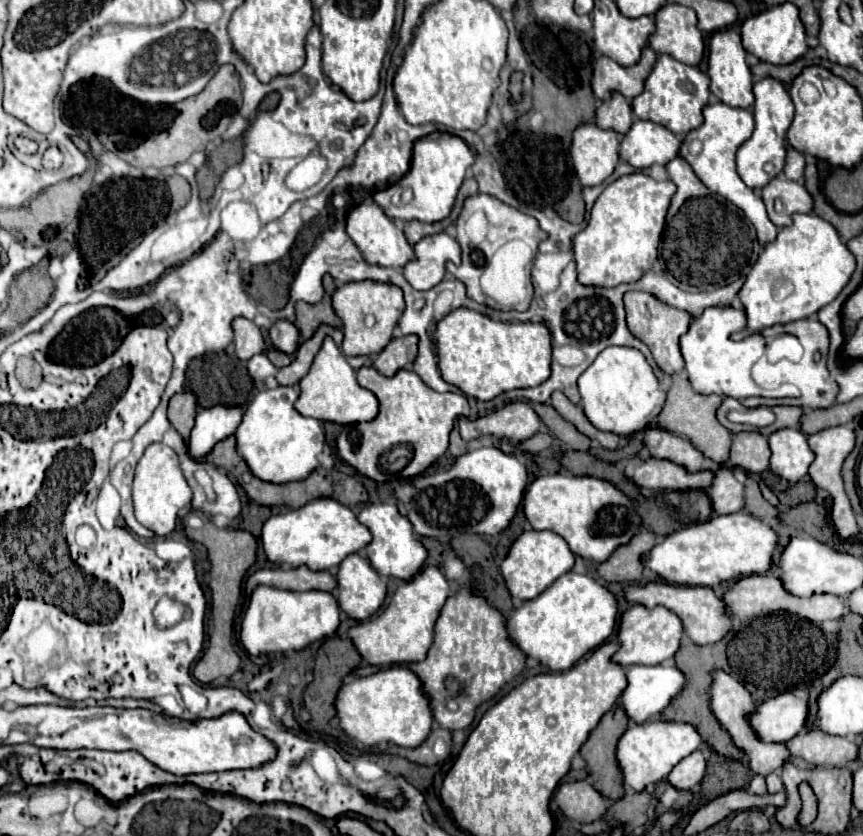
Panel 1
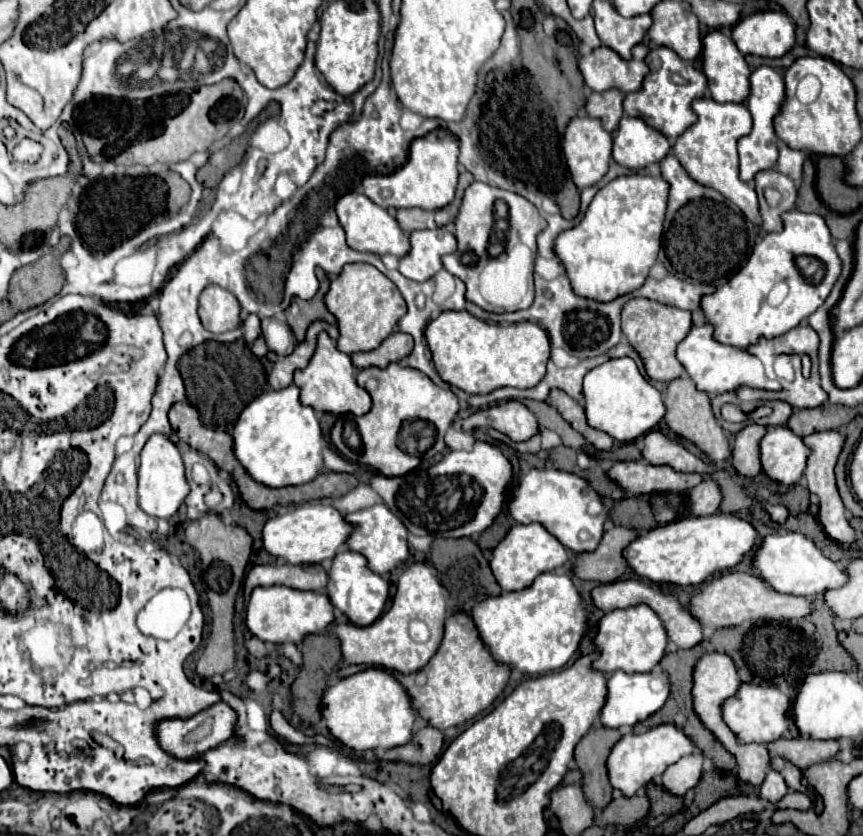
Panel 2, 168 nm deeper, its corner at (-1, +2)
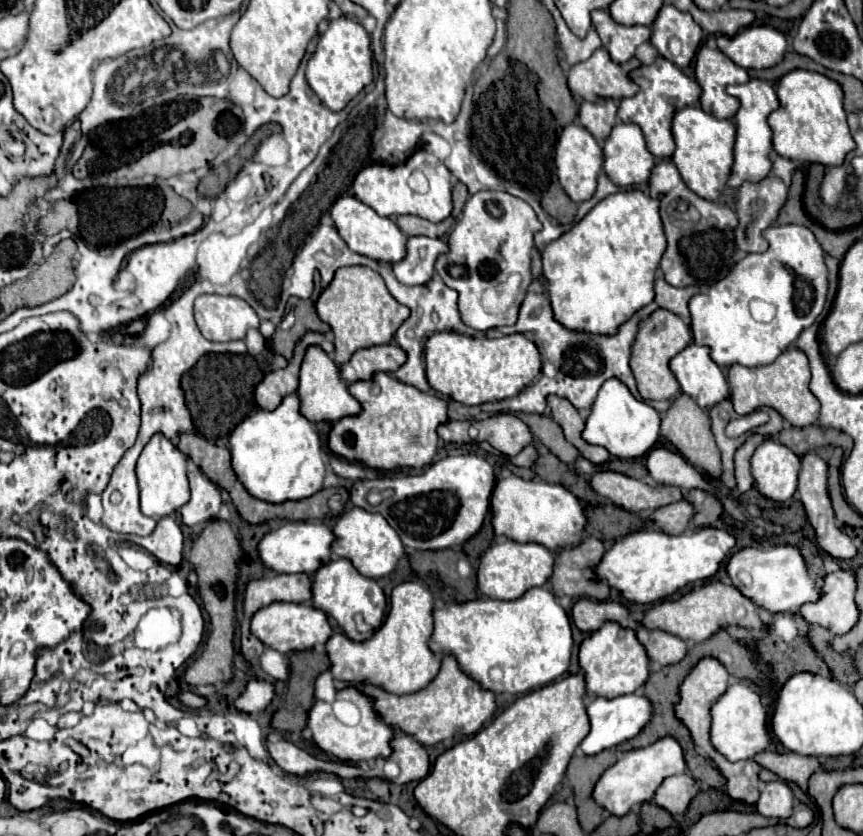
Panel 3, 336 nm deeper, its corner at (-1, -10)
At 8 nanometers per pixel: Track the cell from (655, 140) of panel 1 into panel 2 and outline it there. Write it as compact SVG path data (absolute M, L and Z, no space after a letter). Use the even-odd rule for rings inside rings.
M623 116L619 122L619 128L617 128L617 136L613 134L613 158L617 164L621 164L625 168L637 170L637 168L645 168L651 162L661 162L669 154L669 150L671 150L669 140L661 132L647 126L641 118Z

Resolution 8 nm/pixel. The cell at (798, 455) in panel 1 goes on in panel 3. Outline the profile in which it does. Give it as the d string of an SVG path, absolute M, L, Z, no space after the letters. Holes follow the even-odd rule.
M767 438L751 458L757 490L777 502L789 500L797 490L801 458L777 440Z

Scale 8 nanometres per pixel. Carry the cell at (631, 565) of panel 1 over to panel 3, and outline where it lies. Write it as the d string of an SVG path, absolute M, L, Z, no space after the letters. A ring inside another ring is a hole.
M585 538L581 546L561 550L555 558L555 570L551 576L551 588L557 596L587 596L595 600L607 600L609 584L595 574L597 564L605 554L605 546L597 538Z

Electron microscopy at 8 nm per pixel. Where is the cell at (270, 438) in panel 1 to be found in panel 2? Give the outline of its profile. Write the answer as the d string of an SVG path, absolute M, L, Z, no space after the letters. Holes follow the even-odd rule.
M295 384L283 390L267 390L255 398L233 428L233 452L247 474L269 488L299 486L311 482L323 470L323 450L327 447L313 408L299 402Z

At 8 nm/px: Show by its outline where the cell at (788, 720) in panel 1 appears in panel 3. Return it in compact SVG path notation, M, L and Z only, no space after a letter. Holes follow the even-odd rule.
M731 682L727 692L713 704L711 720L711 742L731 762L753 758L771 746L771 736L767 730L767 708L761 702L761 696L743 682Z

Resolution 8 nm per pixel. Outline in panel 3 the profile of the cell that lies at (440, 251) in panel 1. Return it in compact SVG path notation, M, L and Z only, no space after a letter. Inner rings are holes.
M425 236L409 238L407 256L401 262L393 264L393 272L397 280L405 286L427 284L435 274L433 270L435 260L447 252L449 246L441 238L425 238Z

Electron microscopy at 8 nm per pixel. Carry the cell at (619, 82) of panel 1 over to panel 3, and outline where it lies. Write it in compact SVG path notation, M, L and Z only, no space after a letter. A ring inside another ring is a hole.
M605 48L595 50L589 60L575 64L567 78L571 92L587 102L605 102L609 98L621 100L635 96L639 90L627 70L615 64Z

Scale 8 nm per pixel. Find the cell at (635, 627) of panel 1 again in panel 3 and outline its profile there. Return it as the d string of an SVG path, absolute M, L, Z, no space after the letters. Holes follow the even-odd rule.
M607 622L581 642L579 664L585 670L587 694L613 698L613 694L631 694L641 688L649 678L649 654L637 640L637 632L623 628L617 622Z

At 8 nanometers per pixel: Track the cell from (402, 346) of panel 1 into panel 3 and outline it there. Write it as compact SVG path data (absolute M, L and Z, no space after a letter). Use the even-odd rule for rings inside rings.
M395 342L361 348L351 360L339 366L341 376L347 384L357 380L371 380L377 372L397 372L407 362L407 352Z

